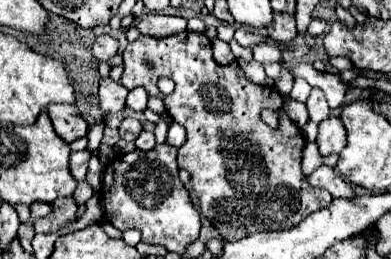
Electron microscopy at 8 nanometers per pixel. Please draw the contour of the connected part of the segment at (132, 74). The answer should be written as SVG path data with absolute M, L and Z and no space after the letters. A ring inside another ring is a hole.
M184 31L180 35L170 35L162 39L140 35L136 41L128 43L122 53L122 59L122 85L126 89L142 85L150 95L160 97L170 117L186 129L186 143L178 149L178 165L190 173L192 189L200 199L200 211L204 217L208 217L208 221L214 225L214 229L224 241L238 241L244 235L252 235L256 231L292 229L306 215L324 209L332 203L332 195L324 189L308 185L306 177L300 171L302 147L306 143L302 137L302 129L286 113L280 113L278 129L270 129L260 119L260 111L266 107L282 111L284 97L274 87L256 85L248 81L236 61L226 67L218 65L212 57L212 43L204 33ZM162 75L174 79L176 89L172 95L162 95L158 91L156 81Z

